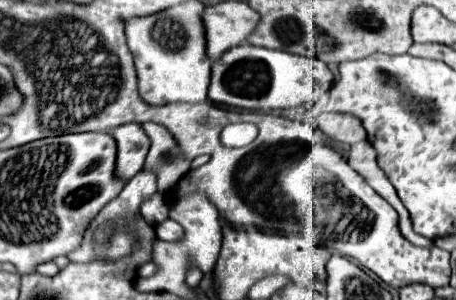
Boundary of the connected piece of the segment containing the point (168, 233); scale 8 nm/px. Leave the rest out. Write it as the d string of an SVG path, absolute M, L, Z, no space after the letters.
M166 219L156 227L156 235L164 241L178 241L184 235L184 229L174 219Z

